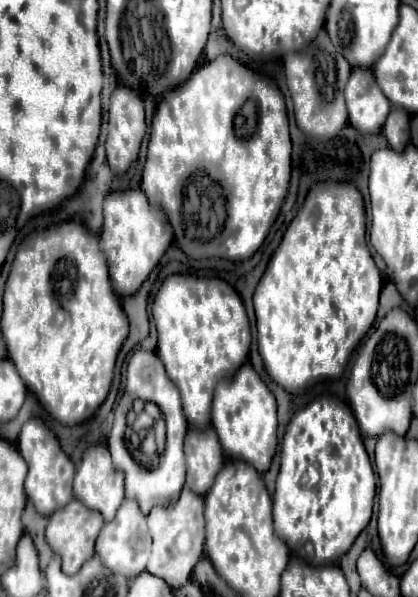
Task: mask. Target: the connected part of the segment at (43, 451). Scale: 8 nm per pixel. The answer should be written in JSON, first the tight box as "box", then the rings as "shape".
{"box":[16,418,74,516],"shape":[[[32,418],[22,426],[16,446],[28,464],[28,476],[26,476],[28,500],[42,516],[52,516],[56,510],[64,508],[68,500],[72,500],[72,478],[74,478],[72,460],[62,452],[56,436],[46,428],[46,424],[40,418]]]}

